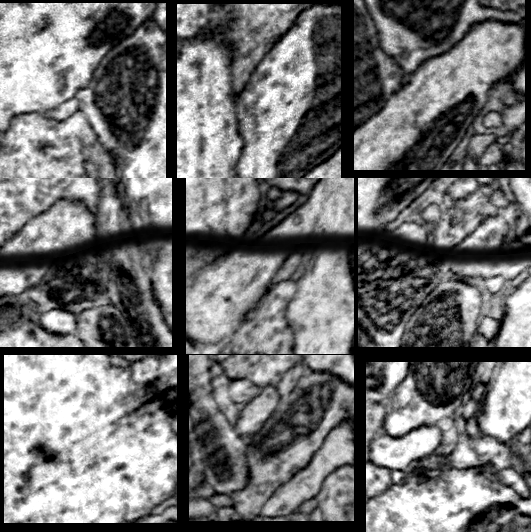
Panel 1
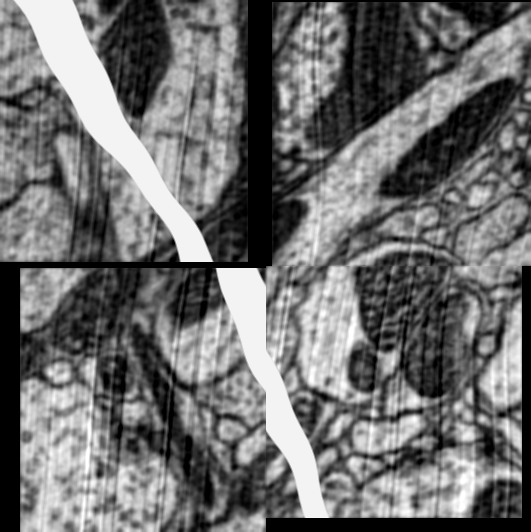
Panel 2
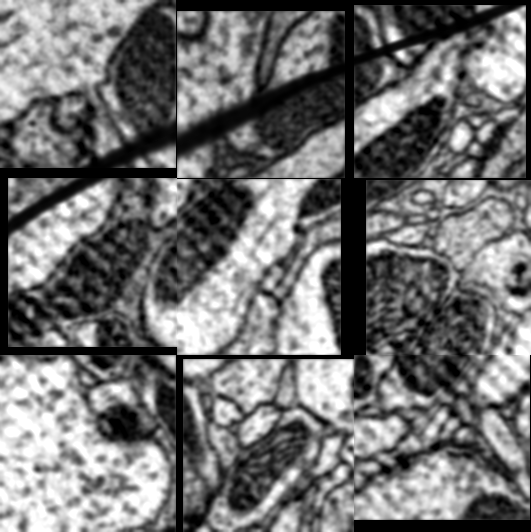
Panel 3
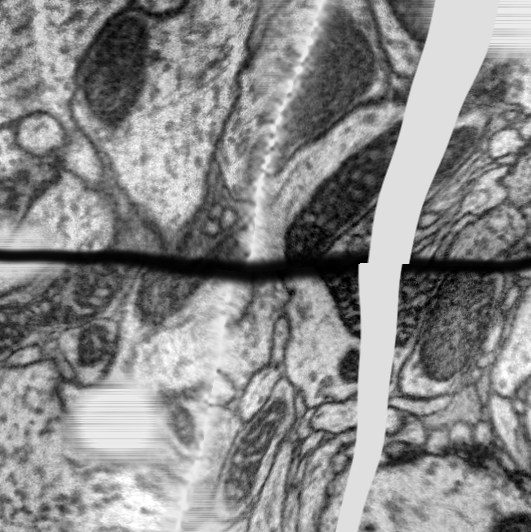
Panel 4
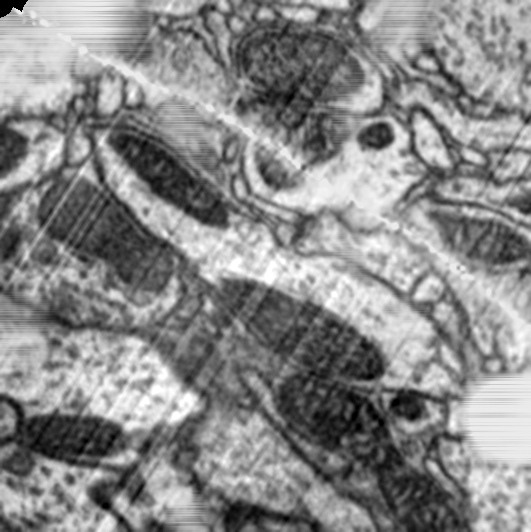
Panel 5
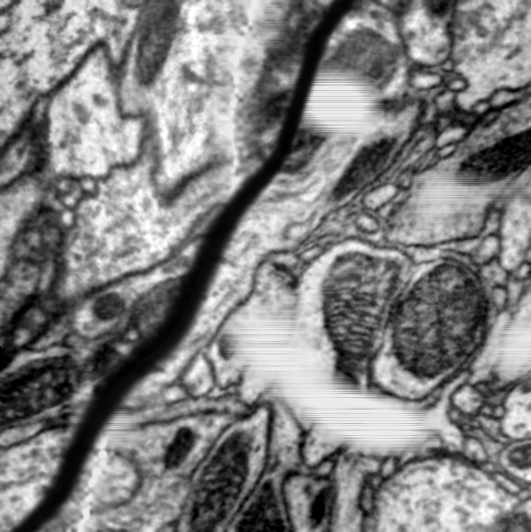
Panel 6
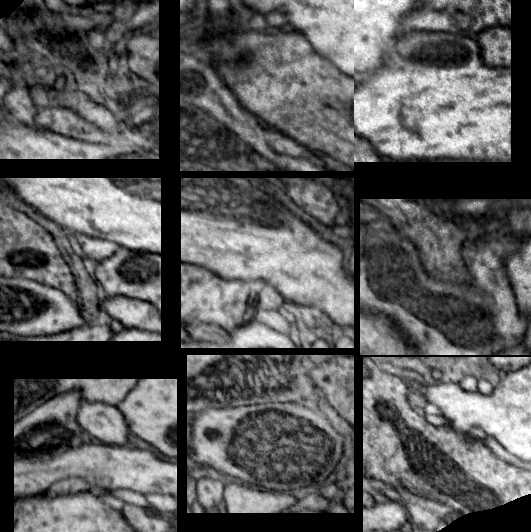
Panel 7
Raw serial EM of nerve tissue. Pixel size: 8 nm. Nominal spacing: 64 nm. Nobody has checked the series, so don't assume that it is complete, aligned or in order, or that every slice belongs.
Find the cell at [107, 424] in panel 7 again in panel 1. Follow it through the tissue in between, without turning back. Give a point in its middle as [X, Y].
[391, 453]

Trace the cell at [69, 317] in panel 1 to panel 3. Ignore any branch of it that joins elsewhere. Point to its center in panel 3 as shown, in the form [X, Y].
[52, 341]

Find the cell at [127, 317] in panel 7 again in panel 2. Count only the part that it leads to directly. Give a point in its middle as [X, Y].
[249, 449]

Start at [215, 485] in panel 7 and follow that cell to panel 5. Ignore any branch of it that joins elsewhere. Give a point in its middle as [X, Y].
[368, 17]

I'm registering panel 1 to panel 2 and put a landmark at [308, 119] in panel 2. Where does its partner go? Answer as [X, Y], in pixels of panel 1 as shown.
[272, 152]

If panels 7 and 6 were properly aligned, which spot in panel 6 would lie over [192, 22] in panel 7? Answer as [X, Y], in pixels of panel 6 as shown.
[47, 284]

